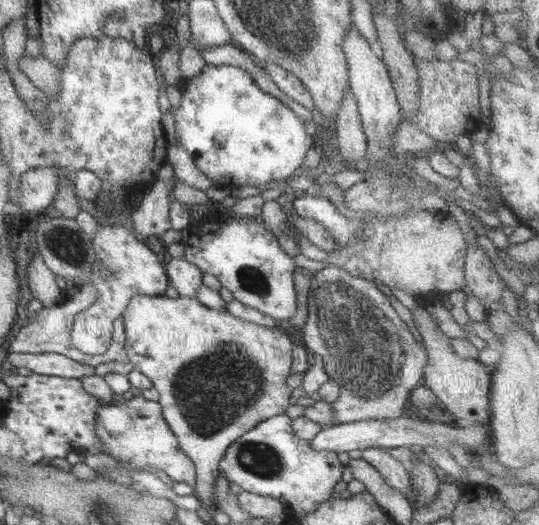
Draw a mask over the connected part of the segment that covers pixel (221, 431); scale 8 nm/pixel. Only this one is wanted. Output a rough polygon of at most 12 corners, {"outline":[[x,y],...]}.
{"outline":[[132,296],[194,495],[215,509],[233,441],[285,414],[290,332],[197,298]]}

